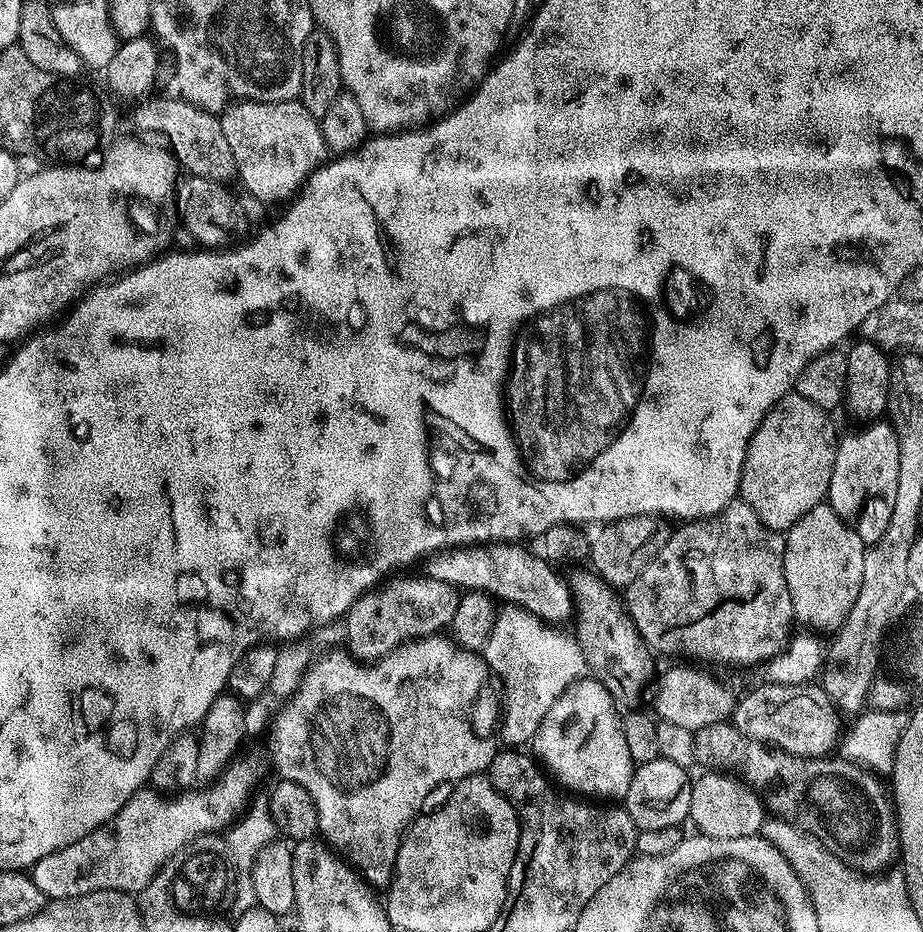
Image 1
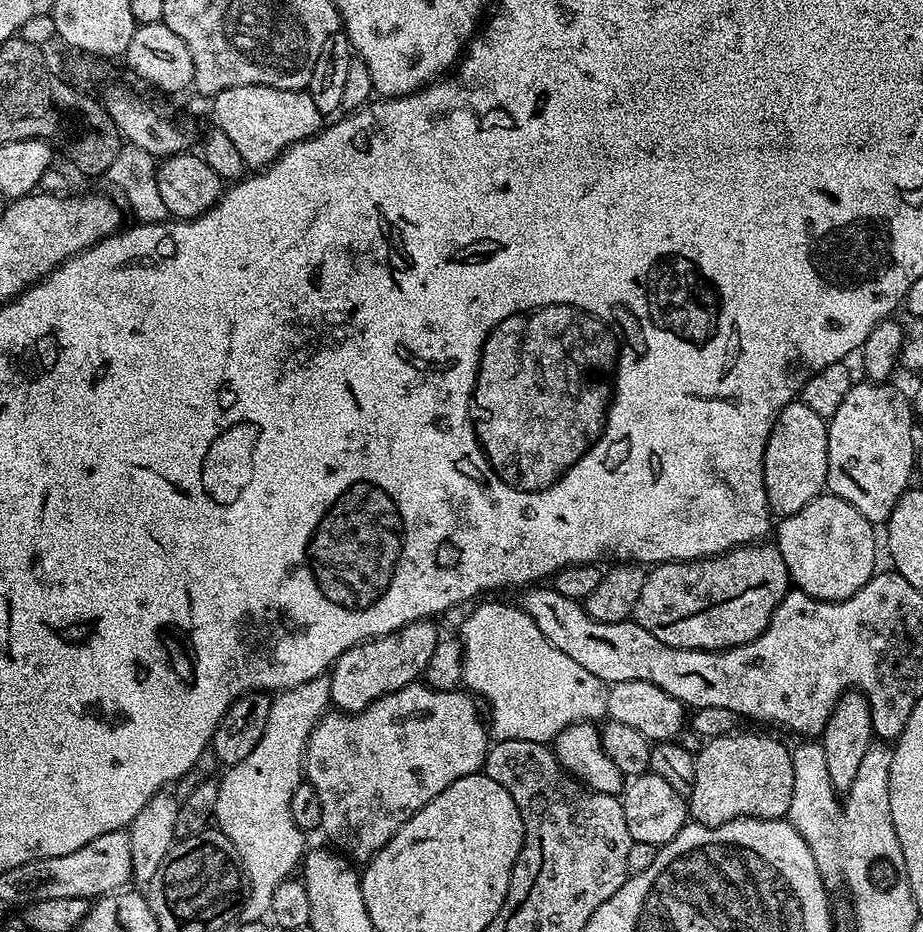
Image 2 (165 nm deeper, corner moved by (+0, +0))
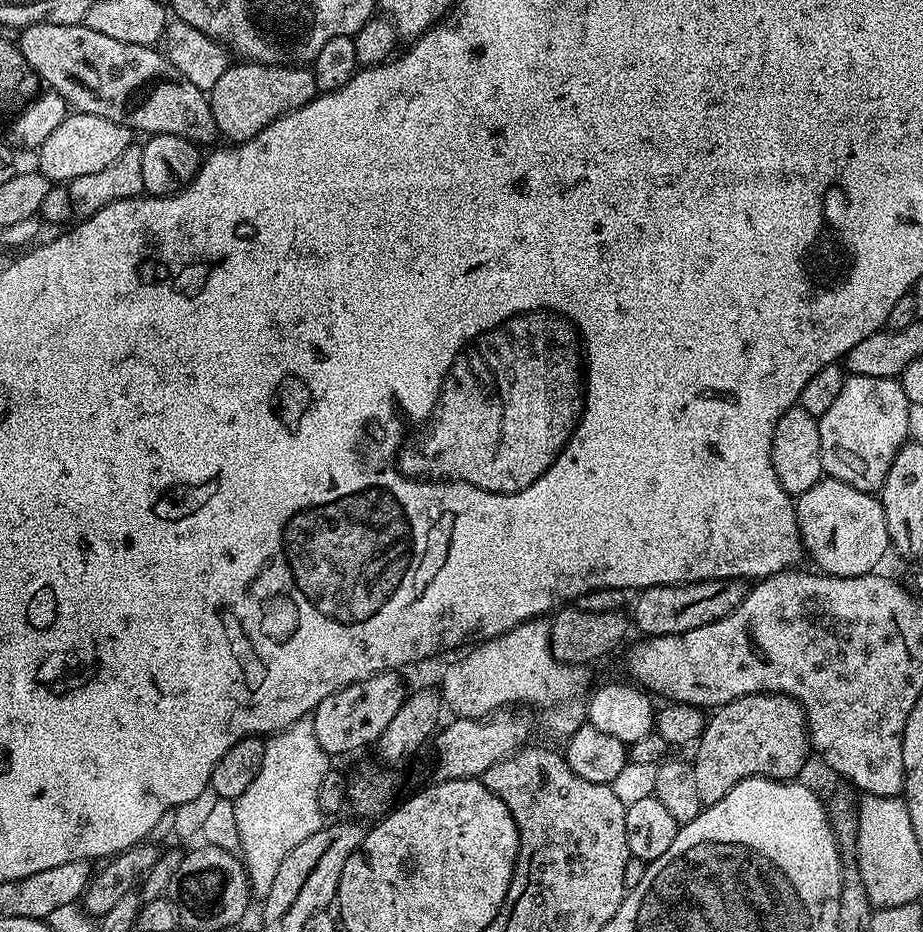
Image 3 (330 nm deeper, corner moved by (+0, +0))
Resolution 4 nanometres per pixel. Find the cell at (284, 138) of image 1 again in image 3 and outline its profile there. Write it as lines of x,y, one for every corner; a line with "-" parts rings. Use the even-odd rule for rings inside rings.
232,62
207,93
214,114
216,131
225,141
239,142
254,138
270,122
300,108
318,95
311,67
291,64
253,64

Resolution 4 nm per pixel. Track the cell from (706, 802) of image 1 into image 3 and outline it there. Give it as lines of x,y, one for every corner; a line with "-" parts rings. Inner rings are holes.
759,692
721,704
707,717
704,732
695,745
696,760
691,761
694,779
698,785
701,805
717,804
738,782
751,776
767,776
769,780
795,781
810,757
810,741
804,722
804,710
800,701
793,696
783,696
777,692

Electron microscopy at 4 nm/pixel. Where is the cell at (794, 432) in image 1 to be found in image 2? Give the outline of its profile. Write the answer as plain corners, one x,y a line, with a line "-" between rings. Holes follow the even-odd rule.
787,404
770,430
764,455
768,507
777,517
793,516
825,491
828,482
828,425
810,406

